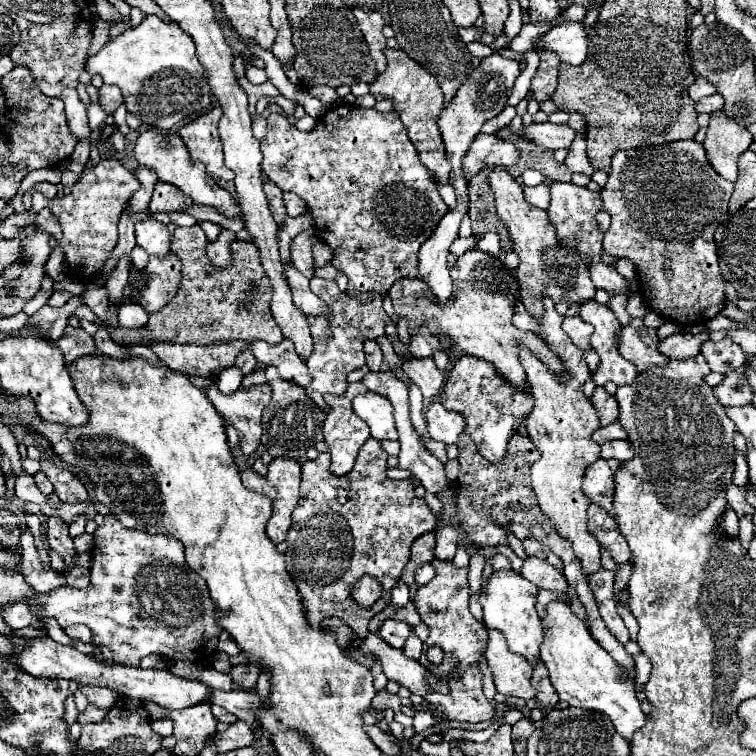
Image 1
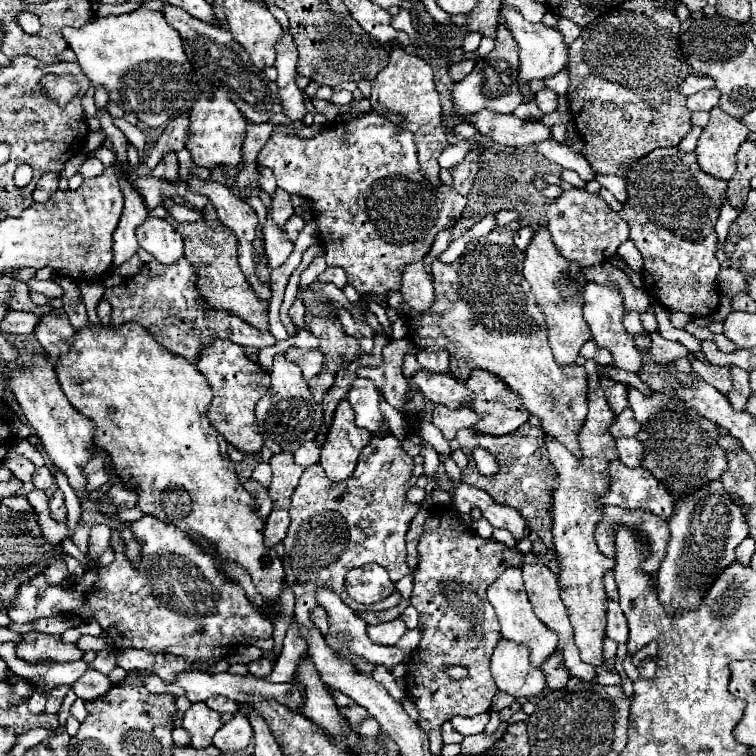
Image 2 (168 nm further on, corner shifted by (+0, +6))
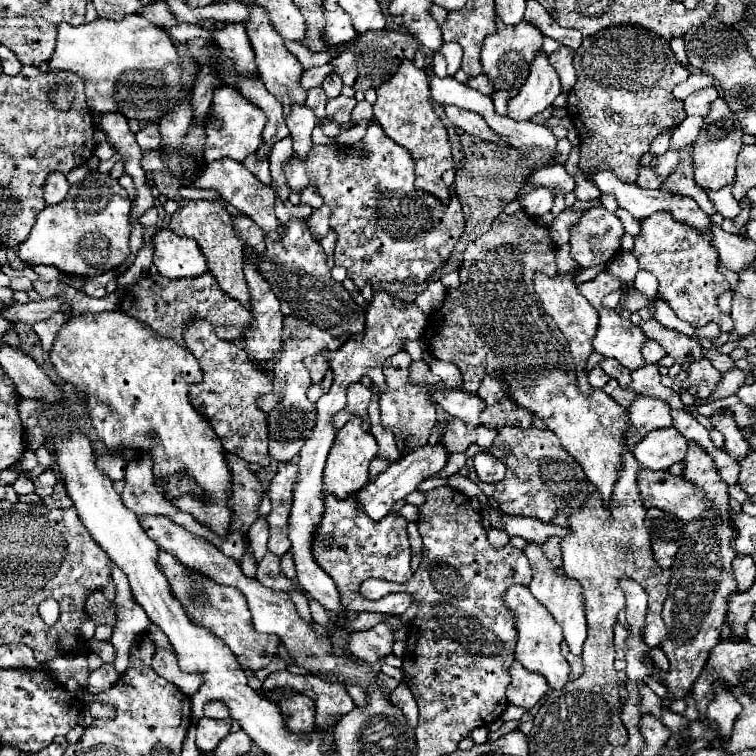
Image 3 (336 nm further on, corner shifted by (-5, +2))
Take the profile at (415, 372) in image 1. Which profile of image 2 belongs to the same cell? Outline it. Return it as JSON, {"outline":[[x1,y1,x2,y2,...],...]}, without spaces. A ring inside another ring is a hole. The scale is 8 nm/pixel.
{"outline":[[422,368,412,376,412,384,434,404,458,408,460,404,472,402,472,392,468,392,468,388,464,388,462,380,454,378,448,372,432,374]]}

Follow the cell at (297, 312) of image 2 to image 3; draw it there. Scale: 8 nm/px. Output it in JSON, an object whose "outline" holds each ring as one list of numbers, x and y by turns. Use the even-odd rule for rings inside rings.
{"outline":[[287,316,283,320,283,328,285,328,285,340,283,340,283,352,279,356,279,360,273,366,273,392,281,392,281,404,267,414,267,422,269,422,269,454,279,460,279,462,287,462,289,458,297,456,297,452,301,450,301,444,305,444,305,440,311,436,313,424,315,424,315,404,311,404,307,400,307,390,311,386,309,380,309,372,303,364,305,356,315,356,322,350,336,351,347,340,349,336,331,336,325,330,319,330,317,326,303,322,295,316]]}

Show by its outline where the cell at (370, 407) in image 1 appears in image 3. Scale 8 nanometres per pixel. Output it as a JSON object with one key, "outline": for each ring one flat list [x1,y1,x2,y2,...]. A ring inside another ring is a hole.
{"outline":[[355,382,347,388,347,406,337,412,333,416,333,426,339,430,345,426,345,422,351,418,351,416,359,416,363,420,363,428,369,430,369,416,367,416,367,406,369,406,369,400,371,400,371,390,367,386,363,386,361,382]]}

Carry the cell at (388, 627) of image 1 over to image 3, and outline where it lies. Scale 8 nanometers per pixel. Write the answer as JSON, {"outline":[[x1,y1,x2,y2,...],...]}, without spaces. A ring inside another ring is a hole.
{"outline":[[379,622,369,630,353,632,347,638,347,650,361,662,379,662,393,652,393,630,385,622]]}

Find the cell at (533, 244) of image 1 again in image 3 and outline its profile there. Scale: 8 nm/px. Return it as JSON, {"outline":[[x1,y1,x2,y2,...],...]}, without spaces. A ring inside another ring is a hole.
{"outline":[[537,272,535,276,535,292,545,308,545,312,555,320,555,324,559,326,559,330,565,334,567,342,569,342,569,348,571,348,571,356,575,360,575,372,577,372,577,382,579,382,579,390,583,394,589,396,589,392,593,392,593,386,589,384,587,380,587,370,585,370,585,364,587,364,587,358,589,354,593,352,593,346,591,346,591,340,597,332,597,322,599,322,599,314,587,304,587,300,577,292,577,284,573,280,571,274,557,274,555,278,549,278,541,272]]}

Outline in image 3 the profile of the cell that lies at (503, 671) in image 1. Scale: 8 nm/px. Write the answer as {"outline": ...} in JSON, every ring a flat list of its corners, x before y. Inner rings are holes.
{"outline":[[517,660,511,664,509,672,511,672,511,684,507,688,507,700,513,706,521,706,529,710,549,690,549,684,541,674,533,674,525,670]]}

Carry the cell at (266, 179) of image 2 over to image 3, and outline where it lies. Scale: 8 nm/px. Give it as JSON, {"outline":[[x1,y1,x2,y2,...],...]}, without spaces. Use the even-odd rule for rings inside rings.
{"outline":[[257,152,249,154,243,162,241,162,251,174,257,176,257,180,261,180,263,184,271,184,271,176,269,176,269,160,263,160,257,156]]}

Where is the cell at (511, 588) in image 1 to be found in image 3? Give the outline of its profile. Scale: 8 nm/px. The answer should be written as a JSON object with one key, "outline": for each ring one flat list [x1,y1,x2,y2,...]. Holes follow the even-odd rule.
{"outline":[[517,584,517,586,509,588,503,600,505,600,505,606,515,614,515,628,517,628,517,634,519,634,519,642,517,642,517,648,515,648,515,660,521,662,529,672,537,672,537,674,545,676,545,680,551,688,561,690,569,682,571,666,561,654,563,632,561,632,559,624,533,598,533,594,529,592,527,586]]}

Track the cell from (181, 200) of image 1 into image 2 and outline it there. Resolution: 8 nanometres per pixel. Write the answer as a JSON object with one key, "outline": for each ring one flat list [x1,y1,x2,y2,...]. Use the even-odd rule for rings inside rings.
{"outline":[[170,152,162,158,162,162,152,170,152,176,158,180,168,180,168,182,176,182,178,180,178,160,176,154]]}

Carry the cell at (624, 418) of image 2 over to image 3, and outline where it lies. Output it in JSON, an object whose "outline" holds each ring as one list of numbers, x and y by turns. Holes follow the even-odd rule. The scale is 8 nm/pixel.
{"outline":[[638,395,628,409,630,426,625,443,630,450,651,430,669,428,671,414,669,406,659,398]]}

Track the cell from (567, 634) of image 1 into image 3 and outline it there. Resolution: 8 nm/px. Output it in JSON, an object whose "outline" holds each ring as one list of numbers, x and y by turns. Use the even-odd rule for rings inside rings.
{"outline":[[527,544,523,548,523,554,529,558,533,568,533,582,529,586,531,594,549,610,549,614,555,618,555,622,561,626,565,642,569,644,573,654,581,654,583,638,587,636,587,624,585,624,585,610,583,610,583,588,577,580,571,580,567,576,559,576,551,564,551,560,543,554,543,550,537,544]]}

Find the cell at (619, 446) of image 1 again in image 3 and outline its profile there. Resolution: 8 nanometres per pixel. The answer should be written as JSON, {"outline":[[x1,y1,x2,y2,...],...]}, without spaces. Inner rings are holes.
{"outline":[[673,426,649,432,635,448,637,462,651,470,667,470,675,462,683,462,687,454,687,438]]}

